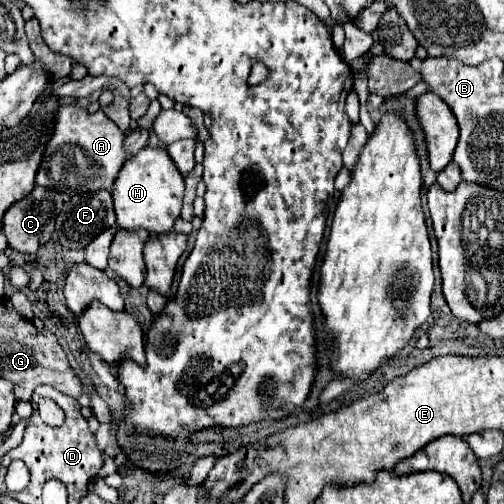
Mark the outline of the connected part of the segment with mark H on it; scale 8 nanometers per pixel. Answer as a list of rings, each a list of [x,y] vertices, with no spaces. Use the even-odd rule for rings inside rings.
[[[145,146],[145,150],[139,150],[121,166],[119,176],[113,184],[111,194],[115,202],[117,226],[127,230],[145,228],[153,234],[173,230],[173,224],[181,214],[183,190],[183,176],[179,174],[175,162],[169,158],[167,150]]]

